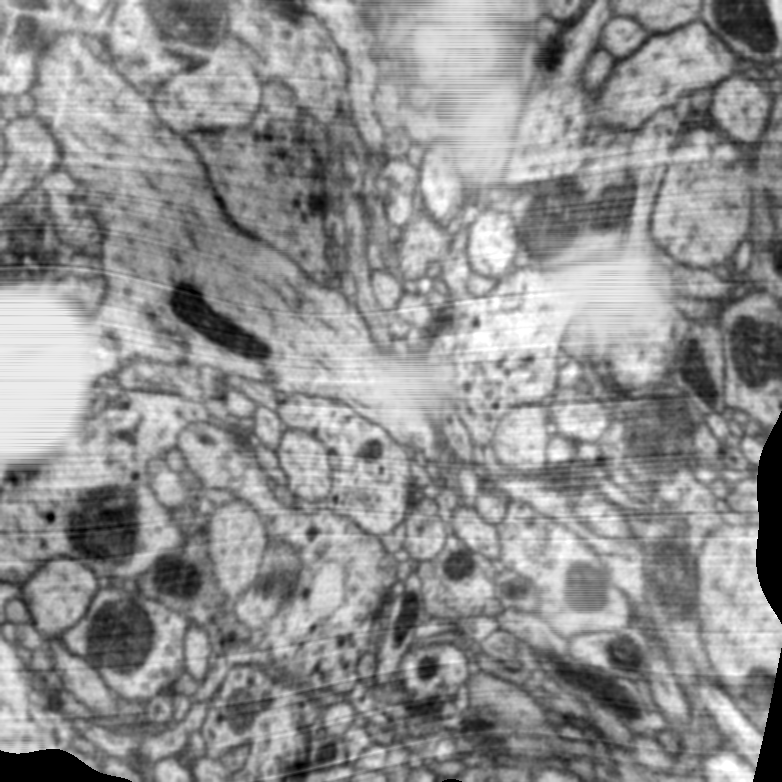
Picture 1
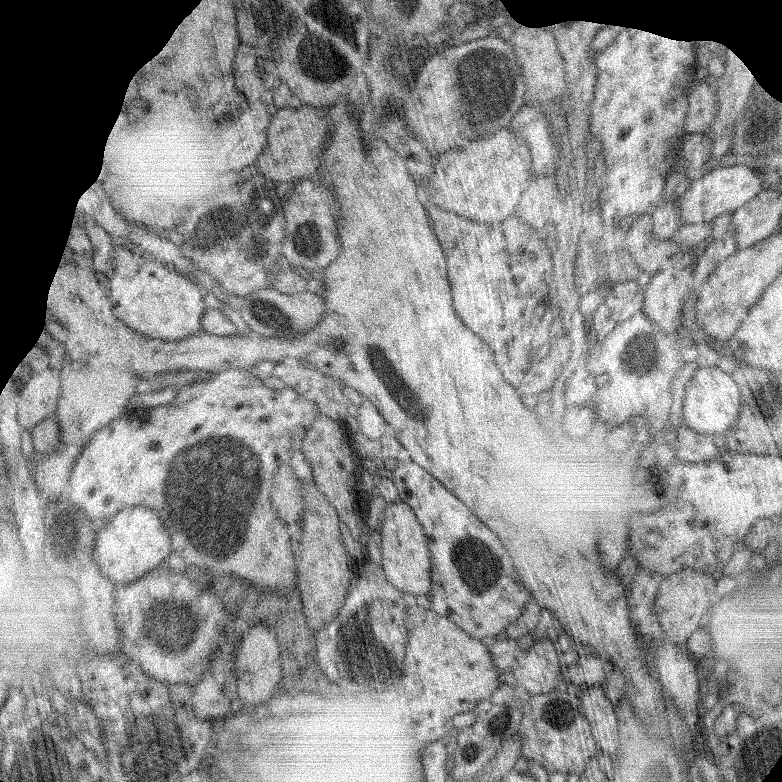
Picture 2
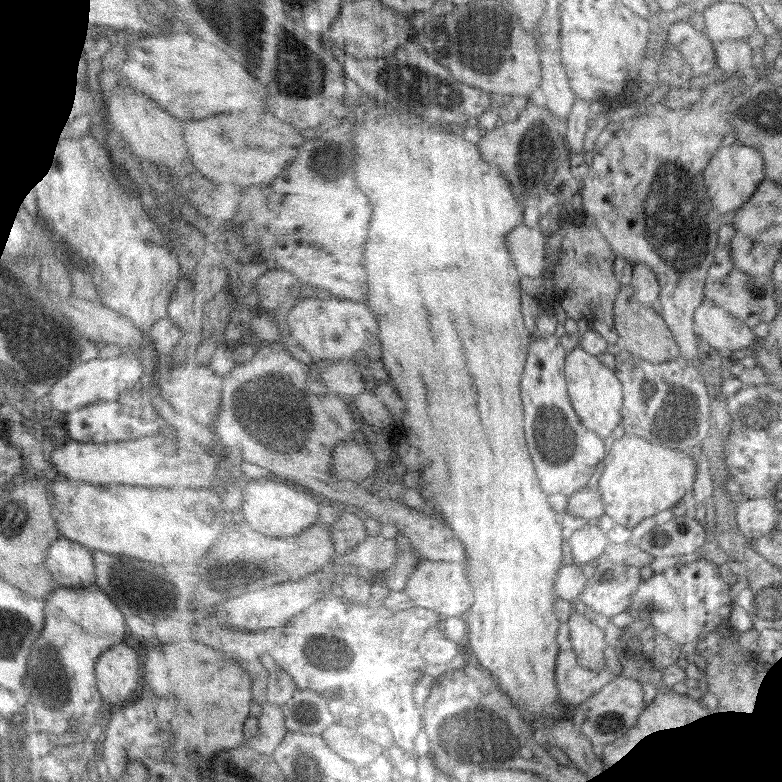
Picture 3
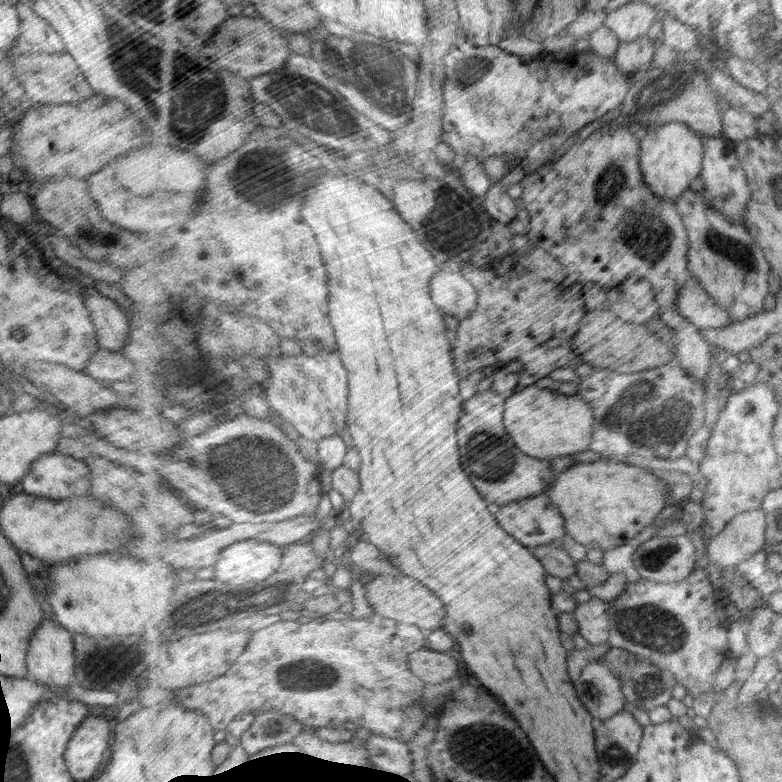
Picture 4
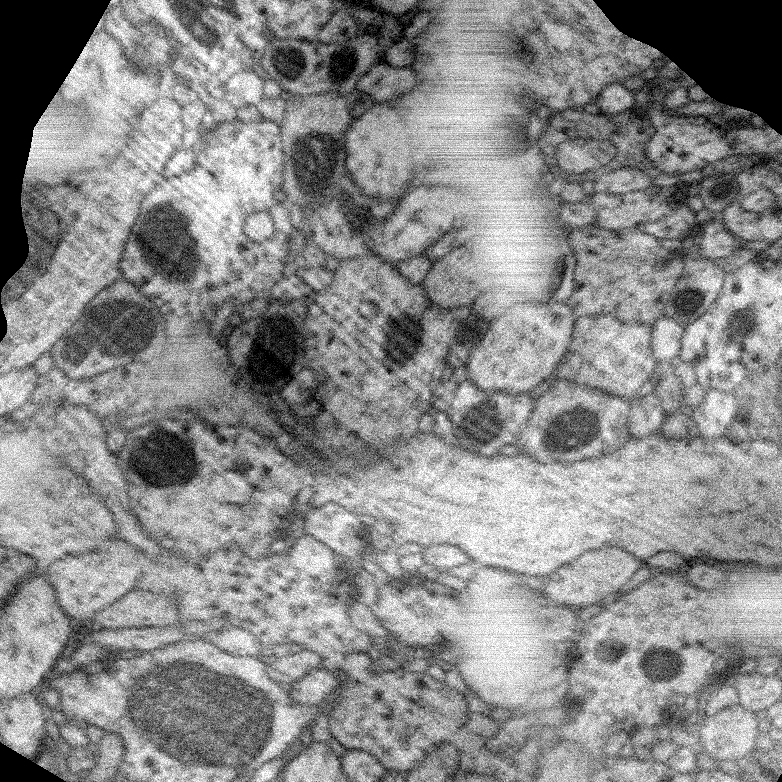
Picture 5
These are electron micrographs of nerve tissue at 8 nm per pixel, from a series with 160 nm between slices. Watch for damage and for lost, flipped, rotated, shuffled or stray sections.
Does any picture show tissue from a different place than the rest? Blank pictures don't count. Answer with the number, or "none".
none

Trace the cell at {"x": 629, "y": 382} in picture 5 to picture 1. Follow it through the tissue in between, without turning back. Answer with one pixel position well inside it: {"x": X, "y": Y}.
{"x": 340, "y": 589}

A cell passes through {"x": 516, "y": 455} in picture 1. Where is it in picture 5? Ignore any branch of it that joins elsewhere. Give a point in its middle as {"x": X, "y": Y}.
{"x": 597, "y": 574}

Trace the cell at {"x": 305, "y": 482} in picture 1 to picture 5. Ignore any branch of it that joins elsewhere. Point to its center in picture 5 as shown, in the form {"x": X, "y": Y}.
{"x": 522, "y": 346}

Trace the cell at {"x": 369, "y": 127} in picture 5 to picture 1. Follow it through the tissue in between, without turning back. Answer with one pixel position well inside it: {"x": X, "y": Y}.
{"x": 59, "y": 597}

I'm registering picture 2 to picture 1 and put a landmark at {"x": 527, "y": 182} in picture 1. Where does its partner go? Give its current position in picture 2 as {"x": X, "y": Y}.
{"x": 747, "y": 357}

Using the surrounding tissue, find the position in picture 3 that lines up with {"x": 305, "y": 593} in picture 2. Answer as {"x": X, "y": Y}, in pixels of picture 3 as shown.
{"x": 679, "y": 331}

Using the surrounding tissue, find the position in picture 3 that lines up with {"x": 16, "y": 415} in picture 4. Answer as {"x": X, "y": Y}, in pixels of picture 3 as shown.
{"x": 83, "y": 373}

